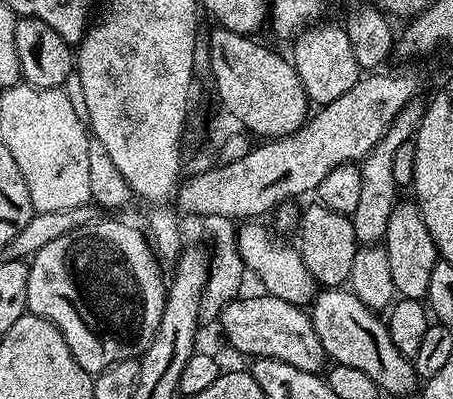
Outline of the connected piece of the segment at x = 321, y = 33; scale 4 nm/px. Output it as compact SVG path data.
M314 24L301 31L292 43L291 61L299 80L303 80L303 88L307 92L310 103L318 107L331 104L331 100L339 100L343 92L351 92L359 77L359 67L355 60L355 52L351 52L351 40L347 40L344 25L325 26Z

